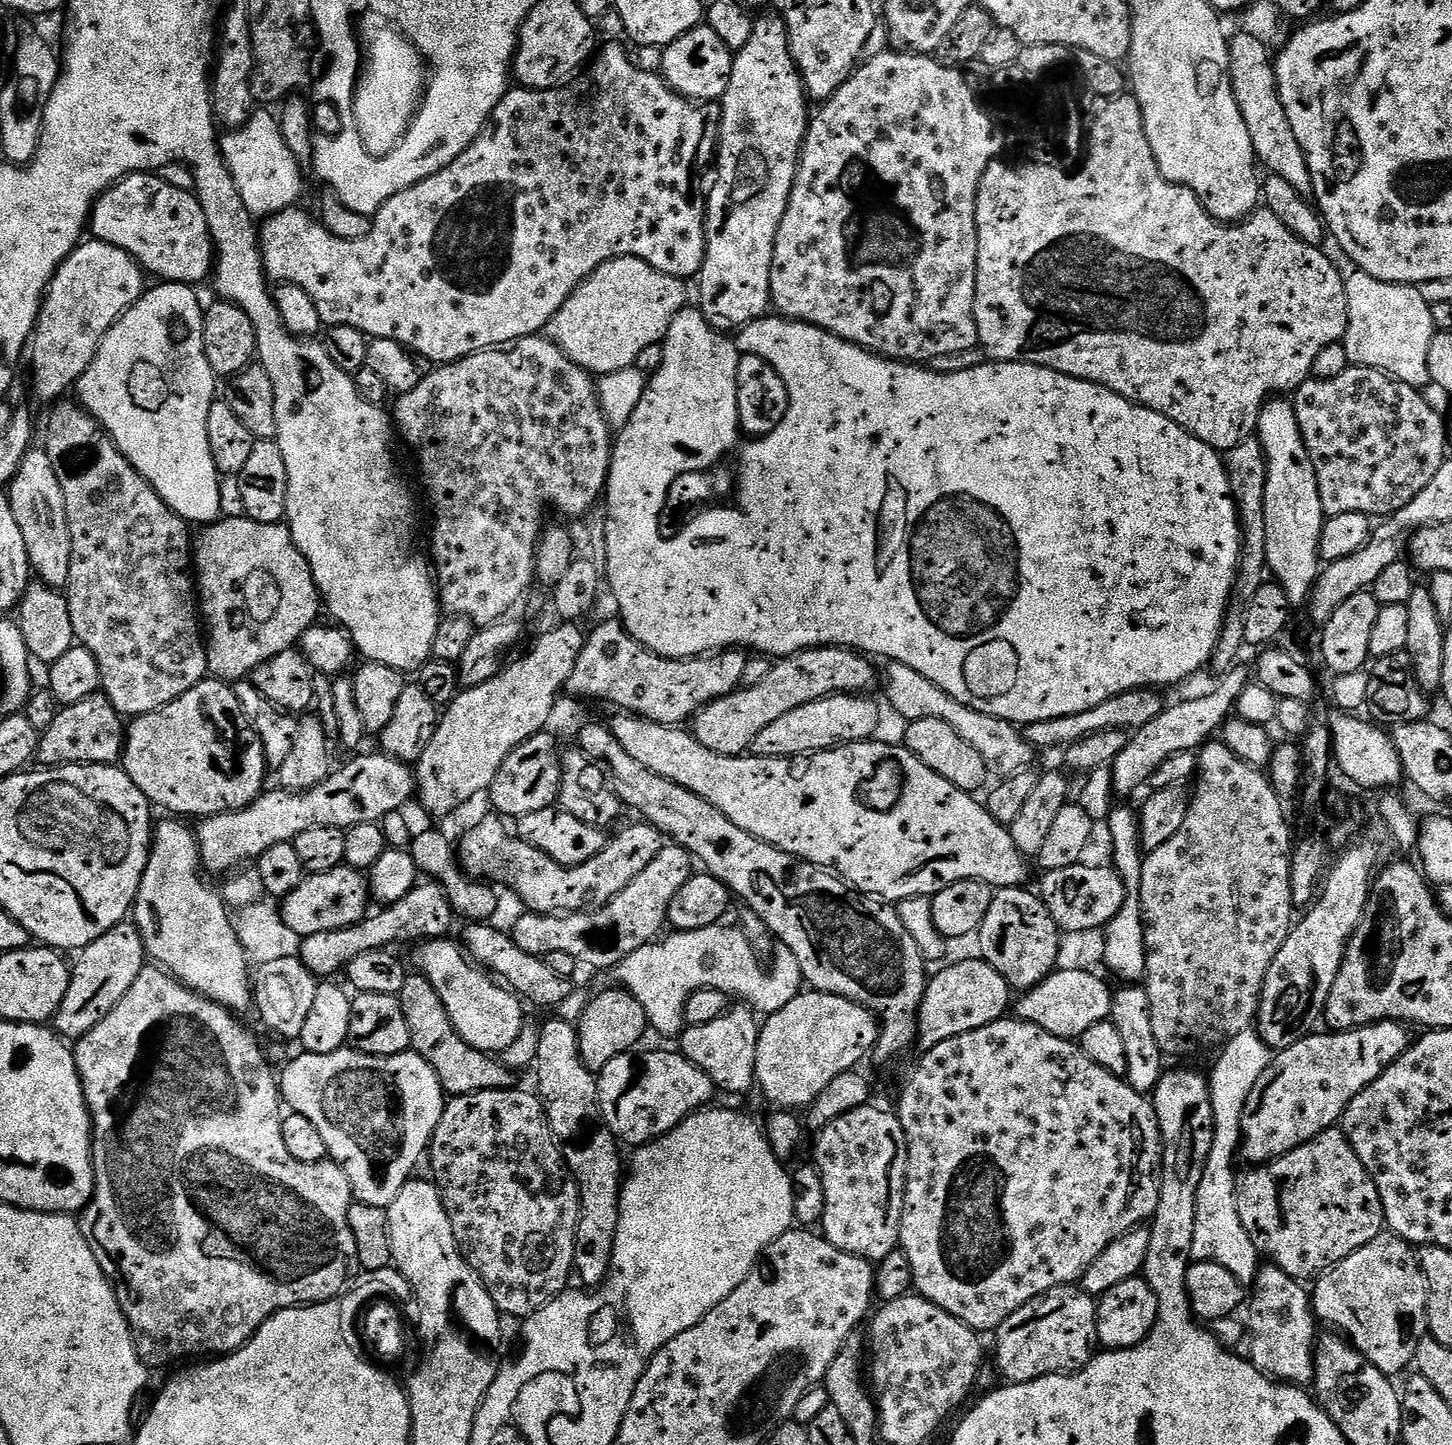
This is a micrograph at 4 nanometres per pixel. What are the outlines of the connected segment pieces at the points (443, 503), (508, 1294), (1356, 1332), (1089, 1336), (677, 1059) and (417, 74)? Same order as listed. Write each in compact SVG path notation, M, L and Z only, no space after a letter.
M537 334L535 336L524 336L520 340L516 341L511 346L501 346L498 348L483 348L480 352L475 352L469 356L464 356L461 360L453 360L451 364L442 364L431 369L433 372L425 371L421 375L418 386L414 386L414 390L409 392L401 392L395 397L396 409L391 409L390 415L394 421L395 431L405 440L406 443L412 447L412 452L416 455L416 464L420 467L420 480L424 483L424 492L428 495L428 500L432 503L432 556L430 552L430 564L434 569L434 579L438 589L438 595L440 597L440 607L445 613L454 616L465 616L472 620L473 625L483 626L492 624L495 620L501 619L504 614L511 608L517 607L521 603L519 601L524 596L524 591L527 590L531 584L534 584L536 580L536 546L540 542L540 534L545 527L546 521L544 521L544 511L547 508L553 508L556 512L561 512L564 516L570 516L569 518L584 518L587 517L587 512L591 510L595 504L596 499L601 499L602 493L605 491L608 483L608 471L610 470L610 462L612 461L612 446L613 441L608 440L608 432L610 432L610 425L607 417L604 416L603 410L600 408L599 394L597 392L597 381L594 379L592 373L580 368L574 362L570 362L570 358L559 346L548 339L547 335Z
M513 1086L511 1088L483 1088L477 1092L464 1092L460 1096L452 1096L445 1103L442 1118L438 1118L438 1126L428 1146L426 1160L427 1163L432 1163L430 1176L436 1189L440 1191L442 1206L450 1218L450 1226L456 1235L460 1253L464 1255L465 1262L472 1267L476 1277L484 1283L490 1298L494 1298L496 1308L501 1314L505 1317L527 1318L569 1287L568 1275L572 1276L574 1272L575 1231L578 1230L580 1214L580 1188L576 1184L576 1179L572 1177L572 1171L564 1163L564 1155L560 1152L560 1145L557 1144L556 1136L544 1113L544 1104L535 1091L523 1092L519 1086Z
M1395 1234L1375 1236L1366 1242L1366 1246L1354 1250L1345 1260L1340 1260L1333 1268L1315 1277L1310 1297L1317 1321L1324 1323L1325 1320L1332 1327L1329 1329L1343 1334L1349 1344L1353 1344L1374 1367L1385 1372L1389 1378L1396 1378L1407 1364L1409 1367L1415 1361L1416 1347L1420 1337L1425 1335L1428 1323L1428 1288L1420 1269L1417 1249L1407 1240Z
M1063 1284L1038 1294L1010 1313L994 1333L996 1364L1003 1379L1021 1384L1085 1368L1094 1355L1096 1305L1097 1301L1083 1287Z
M679 1051L639 1052L623 1052L618 1058L610 1058L610 1062L599 1069L596 1081L602 1118L624 1146L648 1144L665 1136L693 1112L713 1103L714 1083Z
M380 27L368 40L368 53L363 53L350 113L364 148L374 156L384 156L404 136L426 87L426 61L419 50L395 27Z

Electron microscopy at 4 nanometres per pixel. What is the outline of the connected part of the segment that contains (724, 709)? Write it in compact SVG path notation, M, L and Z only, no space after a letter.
M824 644L820 648L803 648L801 652L795 652L792 656L785 656L783 658L777 659L775 663L773 663L771 667L767 669L765 676L762 677L760 681L754 682L754 684L750 686L741 686L734 692L727 692L726 695L718 698L717 700L712 700L709 702L706 707L699 708L696 711L696 715L693 716L690 721L690 731L693 736L698 738L698 742L702 742L702 746L706 746L706 750L714 750L720 756L745 755L745 753L751 749L754 738L758 738L758 734L762 734L762 730L764 730L766 726L770 724L770 722L774 722L775 719L780 718L782 714L788 714L790 710L797 709L798 706L804 706L806 702L812 702L818 698L826 698L827 696L831 696L838 692L846 692L849 694L871 693L873 691L871 688L874 687L875 684L877 687L878 684L878 676L876 680L876 668L871 663L875 664L871 659L869 659L867 655L861 654L850 648L837 648L831 644Z

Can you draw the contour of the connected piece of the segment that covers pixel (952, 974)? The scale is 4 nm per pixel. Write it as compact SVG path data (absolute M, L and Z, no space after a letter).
M982 958L976 960L960 960L949 968L944 968L936 977L929 979L924 986L924 997L920 1003L920 1013L916 1016L918 1044L927 1050L938 1046L951 1036L966 1034L982 1026L990 1026L990 1022L1005 1019L1007 1010L1014 1000L1014 990Z

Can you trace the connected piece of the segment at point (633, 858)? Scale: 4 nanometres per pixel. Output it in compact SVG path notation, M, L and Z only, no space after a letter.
M491 814L482 819L458 841L458 859L468 876L484 882L499 882L517 892L529 912L555 912L580 910L589 903L588 895L600 888L601 897L620 892L666 847L666 838L653 824L628 824L616 837L605 843L604 849L594 858L581 864L559 864L542 850L530 846L519 835L508 833L505 821Z

